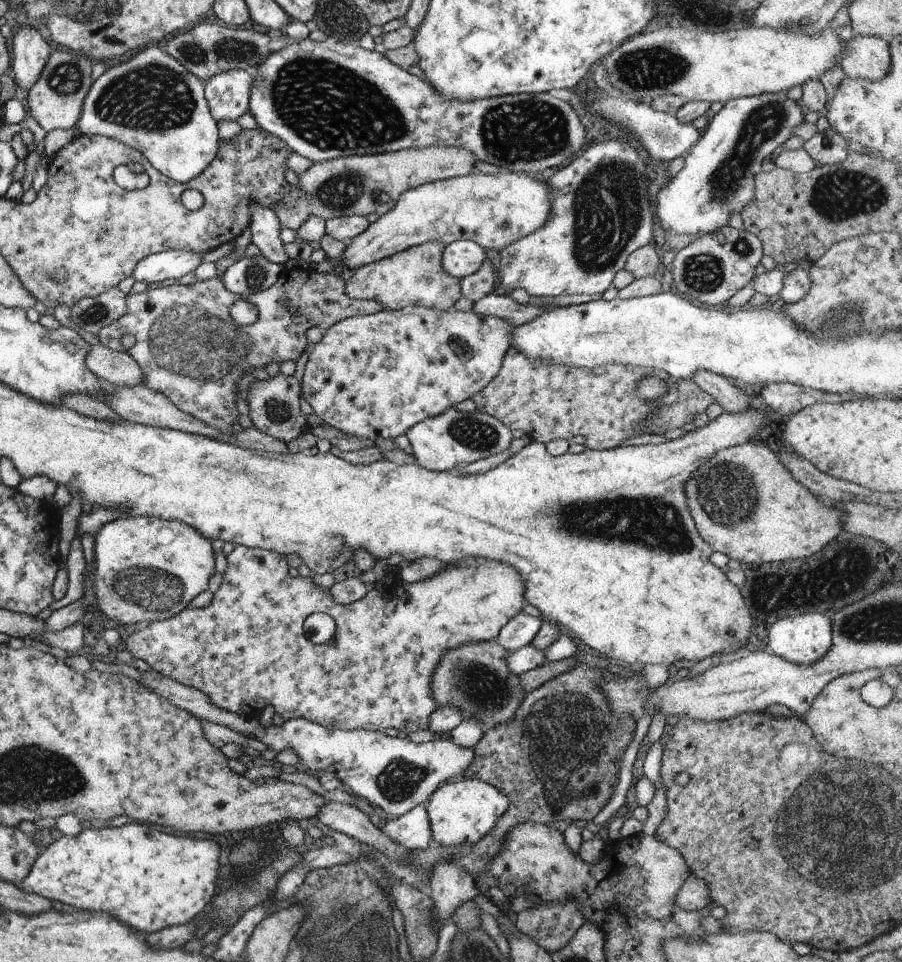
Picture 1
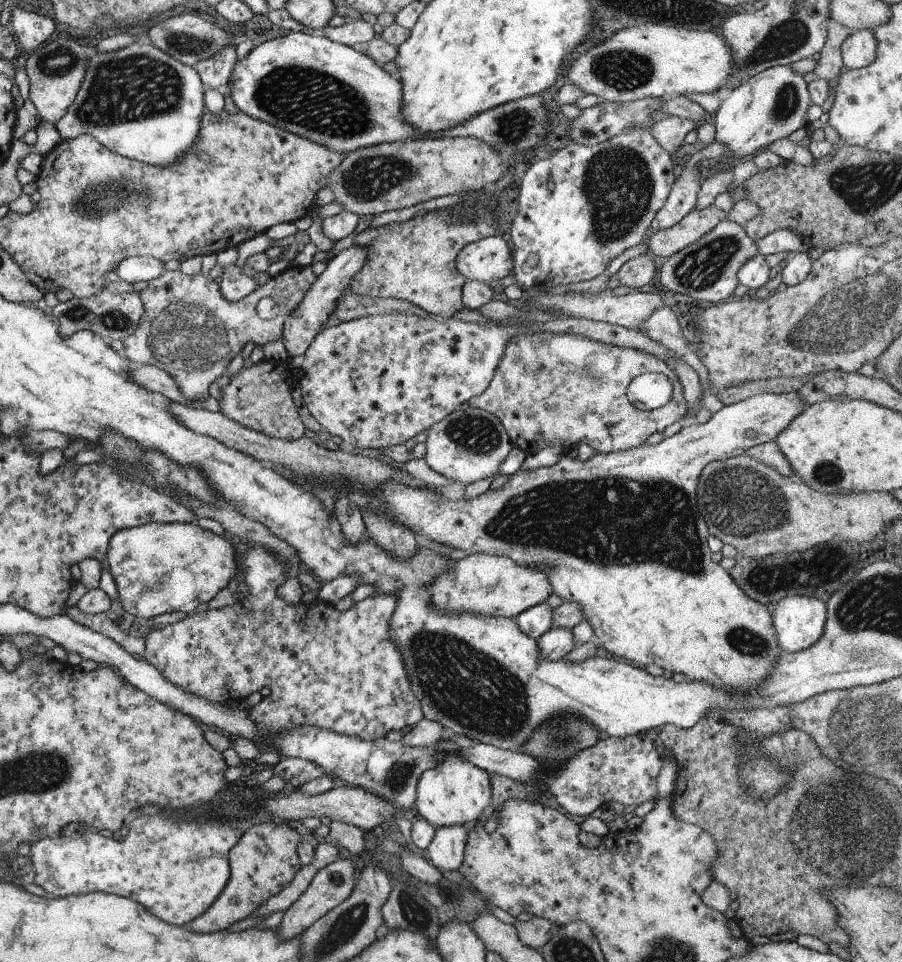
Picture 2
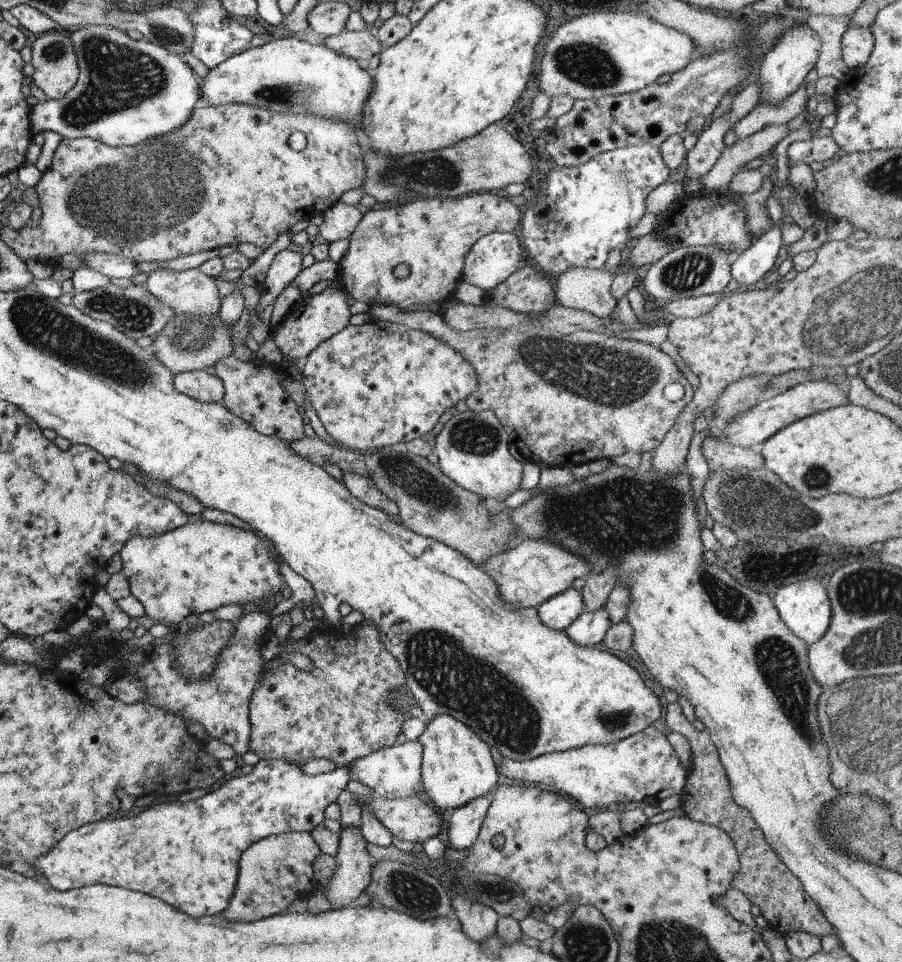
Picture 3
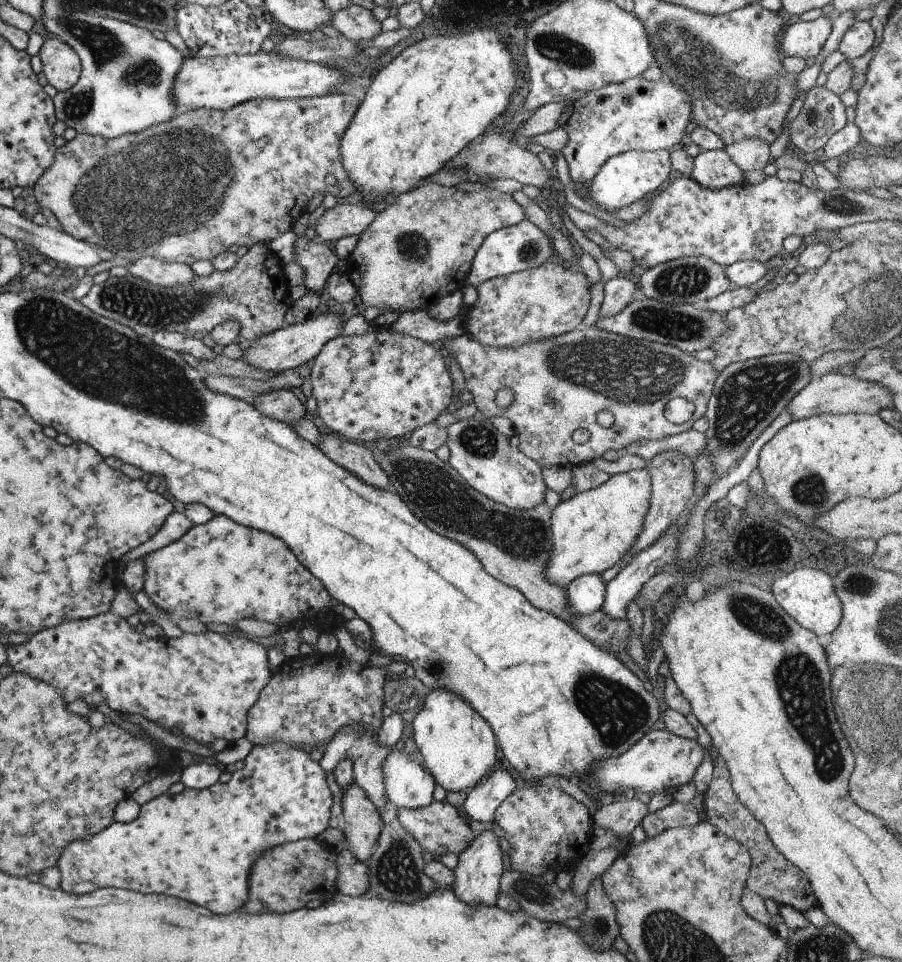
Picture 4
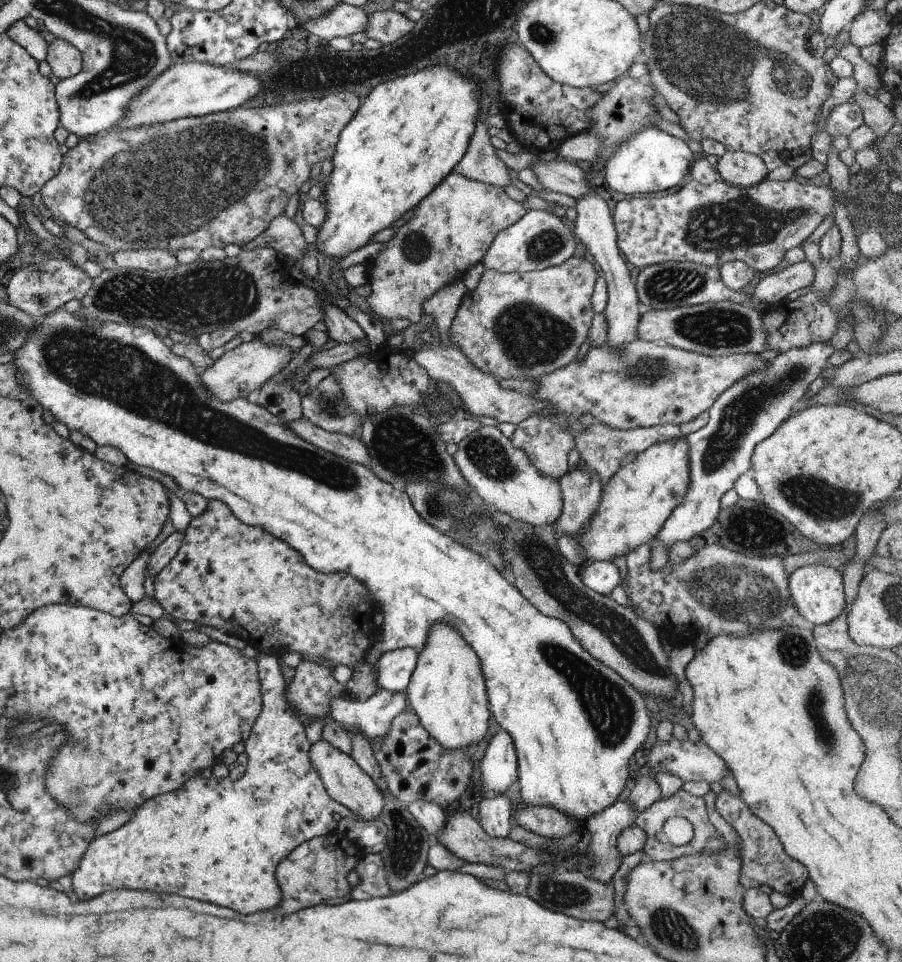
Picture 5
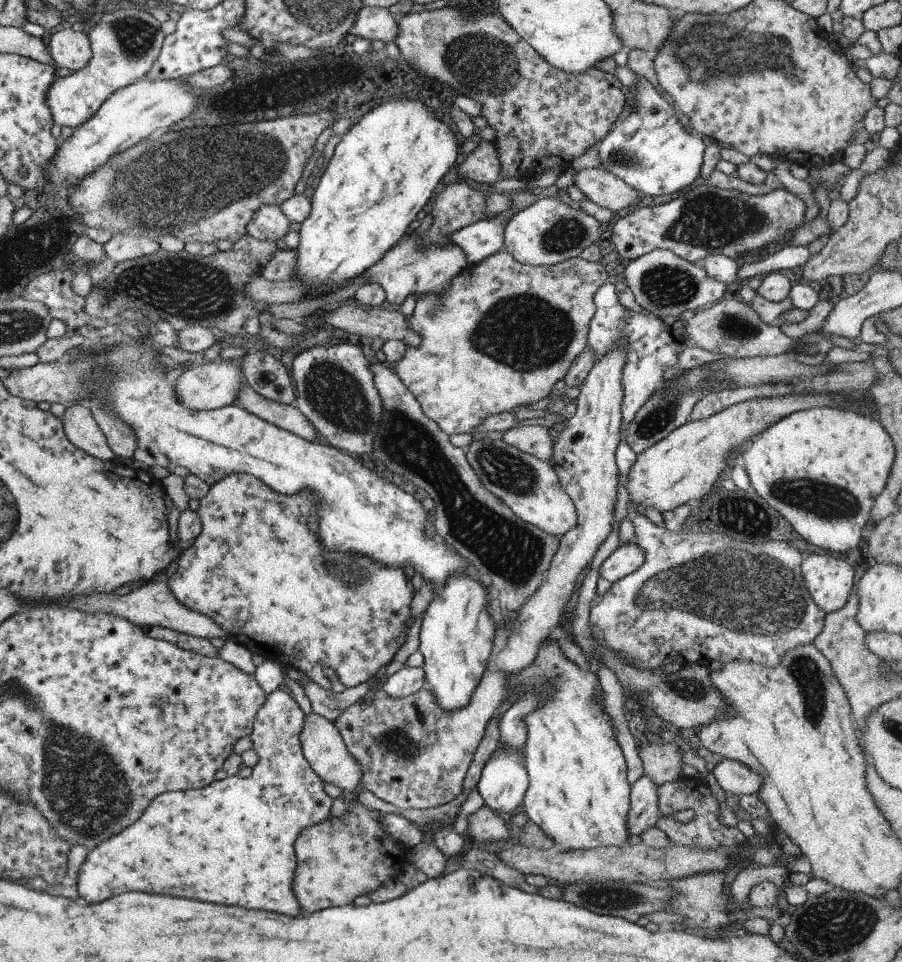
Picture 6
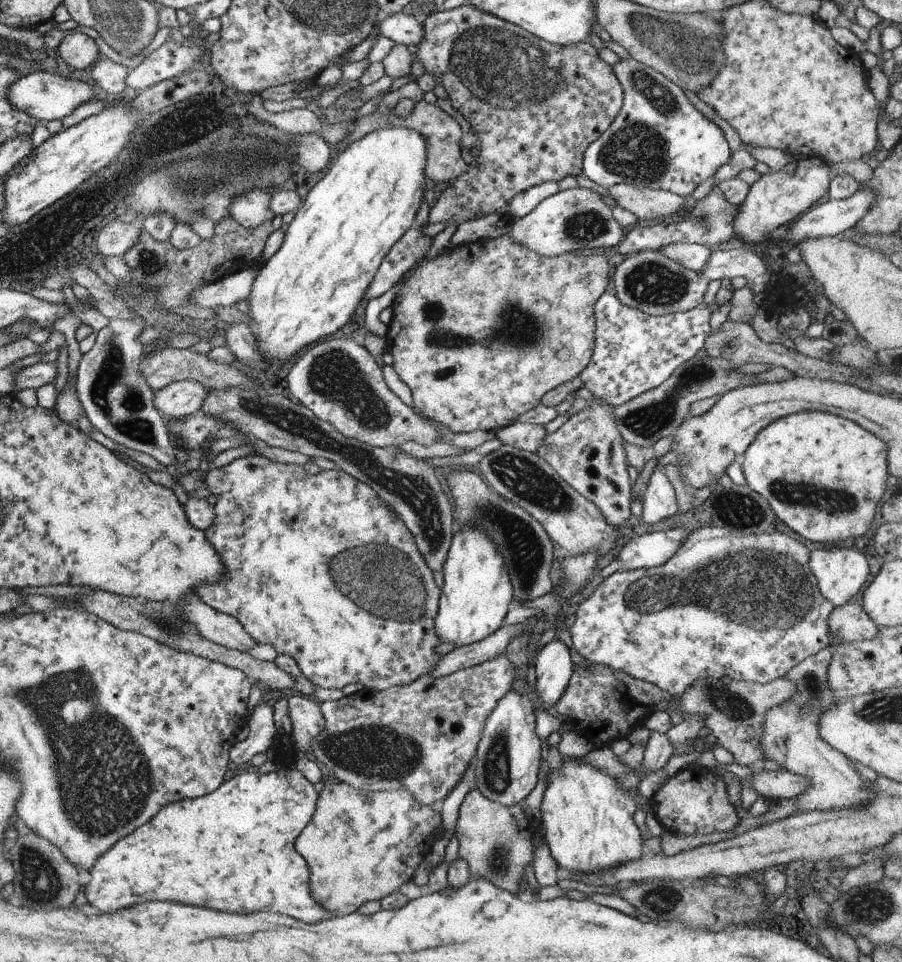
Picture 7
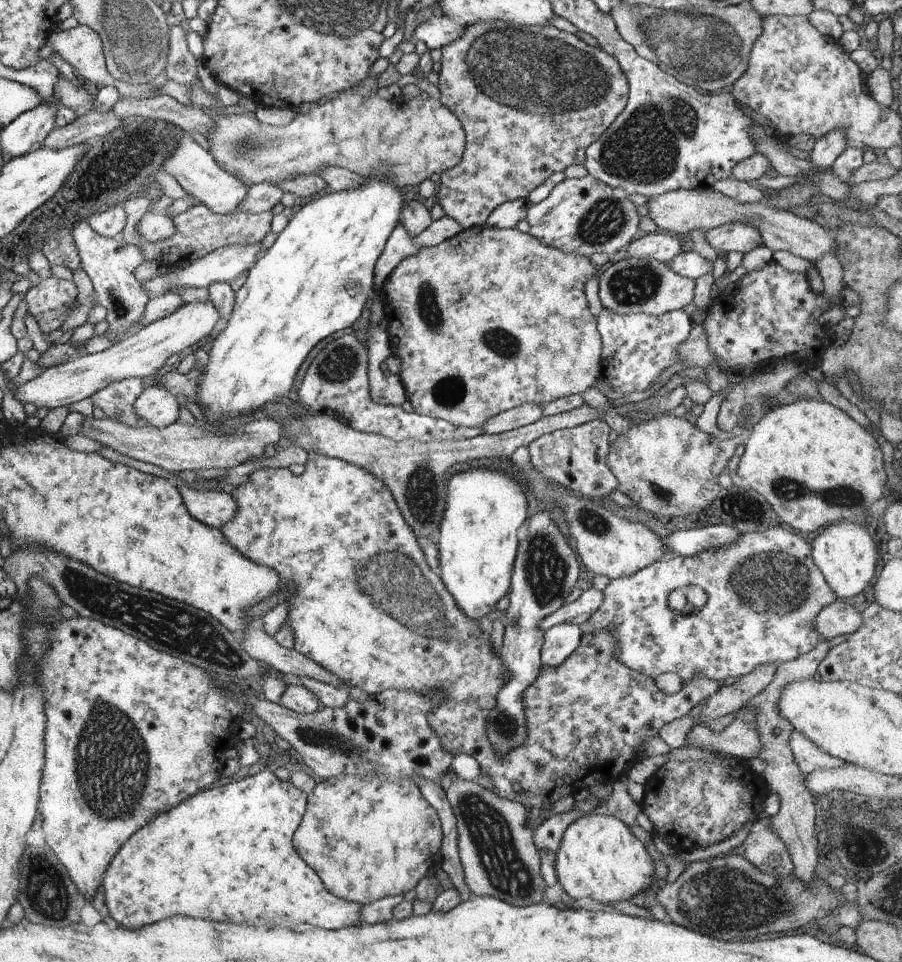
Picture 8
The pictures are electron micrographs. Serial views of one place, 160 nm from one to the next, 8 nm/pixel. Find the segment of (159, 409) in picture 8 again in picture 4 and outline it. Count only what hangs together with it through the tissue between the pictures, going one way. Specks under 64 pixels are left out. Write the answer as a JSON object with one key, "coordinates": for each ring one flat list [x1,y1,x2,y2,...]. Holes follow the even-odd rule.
{"coordinates":[[319,309,306,322,297,325,285,325,281,329,275,329,266,335,257,337,248,348,242,352,243,362,259,368,259,370,267,370,267,372,280,373,287,369,294,369,306,362,321,350,321,347,333,337,336,337,342,327,339,324,340,316]]}

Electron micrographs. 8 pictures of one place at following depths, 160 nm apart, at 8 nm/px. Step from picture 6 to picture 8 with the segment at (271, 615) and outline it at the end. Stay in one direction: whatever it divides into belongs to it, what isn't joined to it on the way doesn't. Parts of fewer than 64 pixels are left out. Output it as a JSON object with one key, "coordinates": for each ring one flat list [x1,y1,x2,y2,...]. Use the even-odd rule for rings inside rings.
{"coordinates":[[315,451,307,452,307,460,304,464,304,470,299,475,293,475,286,467,278,469,259,469,249,476,246,484,237,486,237,490,231,494,236,500,236,515,224,525,221,525,220,531,227,539,227,542,238,550,244,557,250,558,253,562,260,565,268,566,278,574,279,586,278,593,271,595,263,602,248,609,246,613,252,618,257,625,257,620,275,605,284,602,287,580,293,578,297,583,297,595,291,598,288,608,288,625,294,634,295,649,299,654,306,656,309,660,313,660,315,664,321,666,325,670,338,676,344,686,357,687,369,696,377,695,381,691,393,689,396,691,410,690,417,693,427,693,432,691,437,693,440,691,444,695,444,699,437,703,431,714,427,716,428,725,438,736,442,747,450,754,451,758,457,754,467,754,471,756,479,766,479,776,489,776,493,784,493,792,501,798,515,801,524,806,527,811,525,824,527,828,533,830,537,824,550,817,545,813,545,808,553,806,553,802,557,802,557,798,575,794,579,789,591,787,592,785,603,785,605,783,613,784,619,779,619,773,625,773,639,762,638,747,653,737,658,738,659,729,672,720,678,719,680,716,687,714,695,704,701,700,707,700,712,694,715,694,723,684,722,681,716,681,705,677,693,677,682,684,681,689,672,695,664,694,659,691,654,684,652,678,646,677,644,674,626,667,616,657,616,640,612,637,612,632,607,629,594,630,591,634,581,634,578,645,571,651,571,654,563,659,561,664,557,666,549,666,541,664,539,672,535,680,528,684,521,693,521,701,525,723,525,738,520,747,513,747,510,751,505,751,502,755,498,755,492,744,488,741,486,735,487,717,491,709,496,705,496,694,500,692,504,684,510,678,510,672,504,669,500,656,493,653,491,645,489,645,489,627,487,623,470,619,462,613,462,610,456,605,453,597,445,590,444,584,441,582,440,576,433,574,432,570,426,565,423,554,419,546,415,542,414,532,410,526,403,520,389,489,385,483,377,478,371,471,364,469,362,466,351,464,350,462,341,460,337,457,330,457,323,453],[517,782,521,788,521,792,515,793,511,789,511,783]]}

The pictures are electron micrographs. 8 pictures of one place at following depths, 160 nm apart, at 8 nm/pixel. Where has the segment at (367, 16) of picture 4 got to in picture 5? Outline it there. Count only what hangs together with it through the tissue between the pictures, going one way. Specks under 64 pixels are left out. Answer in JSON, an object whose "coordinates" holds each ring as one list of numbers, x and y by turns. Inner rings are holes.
{"coordinates":[[393,9,375,11,367,16,368,21,362,32,367,38,378,40,382,45,395,42,414,27,413,21,408,20,403,13,393,11]]}

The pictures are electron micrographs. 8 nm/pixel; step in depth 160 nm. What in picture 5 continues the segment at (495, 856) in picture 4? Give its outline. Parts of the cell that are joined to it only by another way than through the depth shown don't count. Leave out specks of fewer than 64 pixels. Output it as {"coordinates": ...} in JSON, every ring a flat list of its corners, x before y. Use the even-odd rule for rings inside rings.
{"coordinates":[[507,794,485,795,478,804,479,826,490,836,505,838,512,827,513,811]]}

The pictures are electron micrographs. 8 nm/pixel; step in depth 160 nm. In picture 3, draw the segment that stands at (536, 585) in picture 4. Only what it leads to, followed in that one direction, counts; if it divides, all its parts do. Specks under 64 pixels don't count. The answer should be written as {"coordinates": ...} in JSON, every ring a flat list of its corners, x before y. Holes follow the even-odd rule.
{"coordinates":[[316,436,313,438,303,437,301,440,293,441,288,445,292,451,295,451,299,456,308,458,316,465,322,465,323,462,332,462,338,466,341,472,349,471,364,476,367,481,371,481,372,485,376,486,376,489,380,490,380,493,383,493,389,500,393,500,397,504,399,518,407,528,411,528,417,534,431,537,459,551,474,565,482,565,492,556,504,553,507,549,513,548,515,544,527,539,525,535,517,534,518,530,510,521,511,507,505,507,496,514,487,513,490,504,484,503,484,500,479,495,456,485,447,475,441,472,438,464,429,464,427,466,424,463,425,457,407,451,402,453,396,453,395,451,383,452,380,448,376,449,373,454,360,454,359,452,352,452,351,449,331,448,330,445,321,442]]}

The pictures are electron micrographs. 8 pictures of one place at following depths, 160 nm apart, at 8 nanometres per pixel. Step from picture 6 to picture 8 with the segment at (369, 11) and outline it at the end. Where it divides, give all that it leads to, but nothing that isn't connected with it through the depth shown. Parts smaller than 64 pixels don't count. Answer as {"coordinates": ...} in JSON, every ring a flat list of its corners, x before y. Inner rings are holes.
{"coordinates":[[431,16,427,21,418,24,415,28,411,41,418,40,425,44,426,48,443,48,447,43,458,39,464,33,464,25,458,25,449,17]]}

